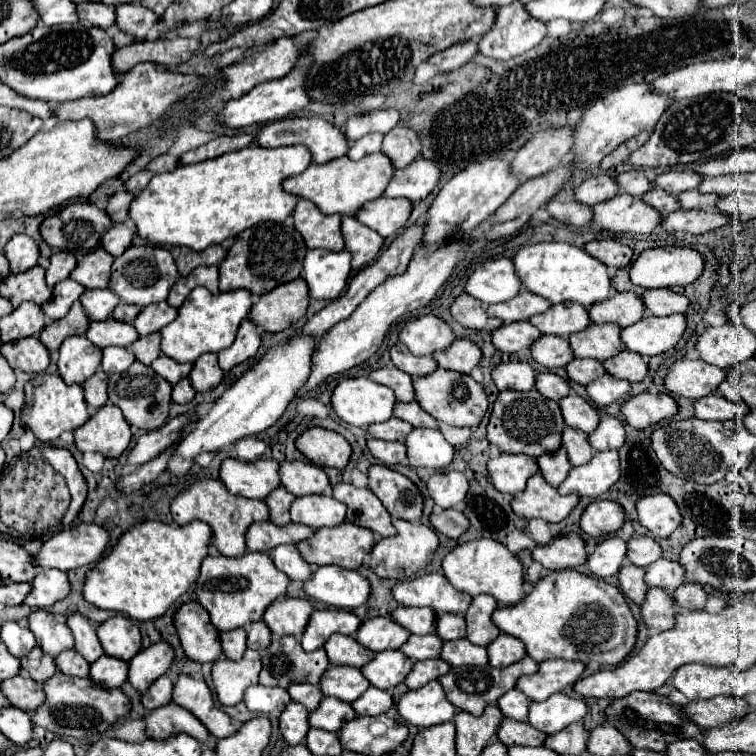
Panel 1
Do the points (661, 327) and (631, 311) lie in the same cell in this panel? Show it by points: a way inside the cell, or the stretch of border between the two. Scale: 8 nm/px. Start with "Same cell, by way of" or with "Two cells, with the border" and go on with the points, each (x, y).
Two cells, with the border (622, 329), (626, 328), (627, 326), (631, 326), (631, 324), (635, 324), (635, 322), (638, 322), (641, 318), (644, 318), (645, 314)

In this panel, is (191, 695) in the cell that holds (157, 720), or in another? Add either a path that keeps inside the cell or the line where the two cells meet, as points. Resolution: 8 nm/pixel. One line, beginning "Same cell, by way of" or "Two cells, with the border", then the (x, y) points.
Two cells, with the border (172, 701), (175, 701), (179, 706), (191, 712), (195, 718), (198, 718), (209, 734)

